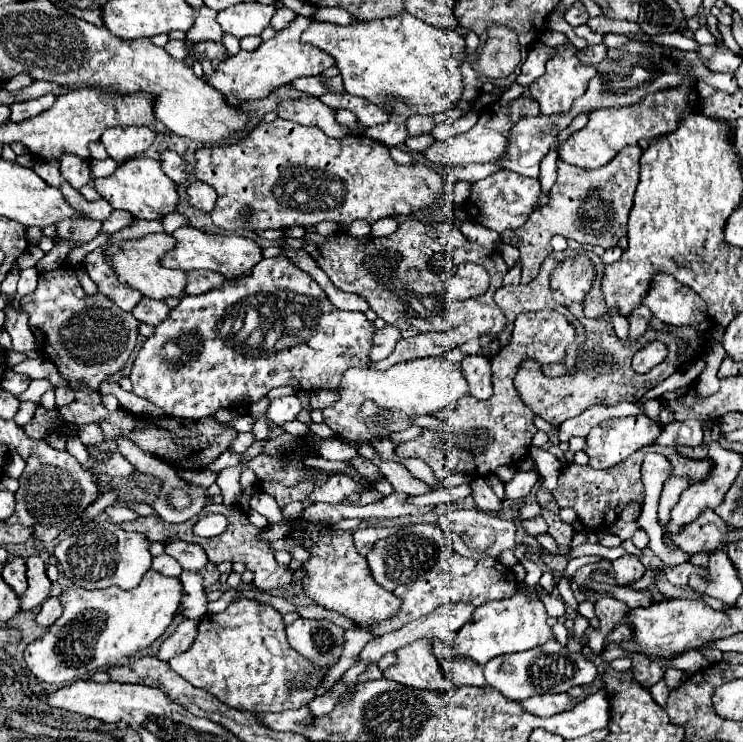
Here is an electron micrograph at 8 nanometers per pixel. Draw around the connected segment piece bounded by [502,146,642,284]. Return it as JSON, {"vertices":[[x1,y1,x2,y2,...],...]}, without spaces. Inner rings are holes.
{"vertices":[[628,146,616,154,616,158,596,170,586,170,580,166,566,164,558,160,558,180,552,186,550,202,530,214,528,222,518,230,508,230,502,234,502,242,510,242,520,248,522,258,522,280,520,284,532,282,542,262,552,254,550,240,554,234,570,236,580,244,594,244,602,248,616,246,622,236,626,236,628,212,632,208,634,190,640,178,640,146]]}

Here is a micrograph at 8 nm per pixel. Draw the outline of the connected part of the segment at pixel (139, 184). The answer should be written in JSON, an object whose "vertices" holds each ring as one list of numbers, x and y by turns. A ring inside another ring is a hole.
{"vertices":[[130,158,124,166,118,166,114,174,106,178,98,178,94,182,98,194,112,204,116,210,128,210,136,218,144,220,160,220,162,216,176,212,178,206,178,192,176,184,162,172,162,166,154,158]]}

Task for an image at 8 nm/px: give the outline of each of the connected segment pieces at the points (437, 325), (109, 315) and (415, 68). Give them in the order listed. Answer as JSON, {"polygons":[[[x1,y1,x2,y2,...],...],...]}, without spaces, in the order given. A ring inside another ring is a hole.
{"polygons":[[[408,220,386,238,352,238,350,234,340,232,326,238,310,234,304,240,304,250,316,260,328,278,340,290,362,296,378,318,400,330,402,338,438,330,448,332,456,344,464,344,480,334,500,334,506,324,504,314,492,298,508,272,506,262,502,260,498,248,470,242,450,222,442,222,434,228,418,220],[462,262,480,264,490,274,490,288,486,294,466,302,452,302,446,298,444,284,452,274,456,274]],[[60,266,52,272,42,272,38,276,38,286,34,292,26,294,22,300,22,310,28,314,28,324,38,326,44,330,44,344,42,344,42,354,56,364,60,374,64,374,68,380,82,380,86,386,92,390,98,390,98,384,104,382,108,376,116,374,118,370,124,368,126,360,130,358,134,346,136,346,136,336,138,336,138,320,130,314,120,310,112,300,108,300,104,294,94,294,86,296,82,292,82,286,70,266]],[[404,12,398,14,396,18,382,18,382,20,370,20,370,22,362,22,362,24,350,24,350,26,338,26,338,24,330,24,330,22,318,22,314,20,310,24,308,30,304,30,302,34,302,42,312,42,314,46,326,50,328,54,334,56,336,66,340,68,340,74,344,78,344,90,348,94,354,96,362,96,366,100,372,100,376,104,386,106,388,110,392,110,390,122,388,124,380,124,380,126,372,126,366,130,368,138,374,138,386,146,402,146,406,140,406,118,412,114,438,114,438,112,446,112,448,106,456,106,462,98,462,72,460,72,460,64,468,60,466,54,466,40,462,36,458,36,452,30,440,30,440,28,432,28,424,22,420,22,418,18,414,18,412,14],[382,96,398,96,402,100,406,100,406,104,390,104,386,102]]]}

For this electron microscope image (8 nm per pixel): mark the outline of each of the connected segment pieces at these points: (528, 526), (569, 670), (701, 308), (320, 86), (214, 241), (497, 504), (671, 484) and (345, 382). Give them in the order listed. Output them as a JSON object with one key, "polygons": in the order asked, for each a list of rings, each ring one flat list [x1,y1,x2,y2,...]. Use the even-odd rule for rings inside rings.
{"polygons":[[[540,516,532,518,532,520,522,520,522,526,530,536,540,536,540,534,548,532,548,524]],[[546,642,536,650,502,654,484,666,484,678,490,688,496,688,502,696,514,702,522,702,530,696,548,692,568,692,572,686,586,686,596,678,596,666,584,654,572,654,558,642]],[[658,274,644,306,652,310,656,318,670,326,698,326,708,320,708,306,704,298,690,286,668,278,668,274]],[[314,76,314,78,298,78,294,80,290,86,296,88,298,92,304,92,304,94,312,94,312,96,322,96,324,92,328,92,328,88,324,86,326,80,322,80,320,76]],[[182,226,178,230,172,232,172,236,176,238,176,248,172,252,168,252,162,258,162,266,166,268,176,268,182,272,190,272,190,270,214,270,226,278,238,278,238,276,246,276,252,274,252,268,262,260,262,248,256,240,246,238,246,236,234,236,234,234,208,234,200,228,194,226]],[[474,478,472,482,472,496,474,502,480,510,484,512,502,512,502,502,498,500,498,496,492,492,492,488,484,482,484,478]],[[668,478,665,481,658,508,658,520,661,526,665,526,670,520,670,512,686,488,688,488,686,478]],[[420,358,394,364,386,370,372,370,372,368,350,368,344,372,340,384,340,400,328,408,324,408,324,422,342,438,350,442,362,442,368,438,376,438,390,432,400,432,412,426,414,416,422,414,436,414,444,408,456,408,458,400,468,396,468,382,458,364,446,358],[364,400,374,400,378,406,386,406,394,410,394,416,386,428,358,426,356,412]]]}

